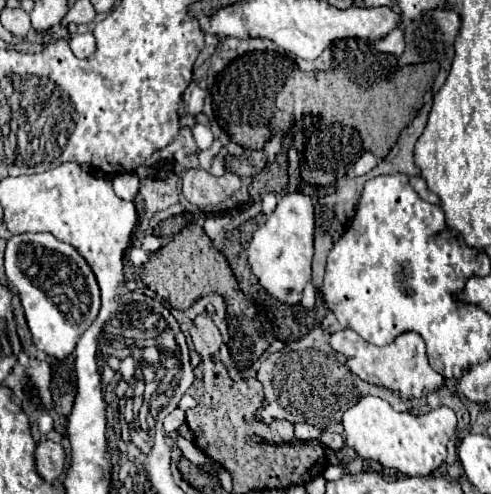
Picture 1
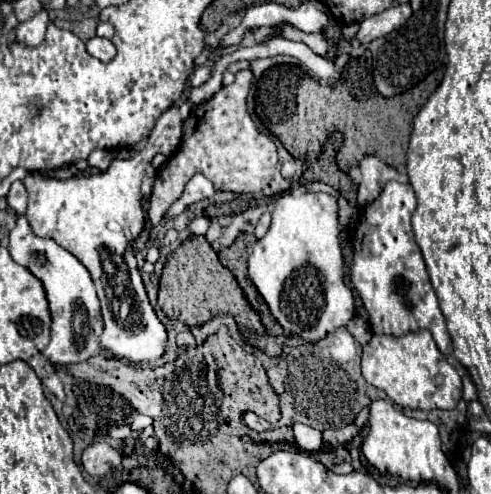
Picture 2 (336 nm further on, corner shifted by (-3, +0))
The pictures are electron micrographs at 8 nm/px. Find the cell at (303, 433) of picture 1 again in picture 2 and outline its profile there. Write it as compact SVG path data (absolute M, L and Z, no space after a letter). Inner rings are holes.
M294 423L292 425L294 429L294 439L296 439L296 445L304 451L318 451L322 447L322 433L304 425L304 423Z

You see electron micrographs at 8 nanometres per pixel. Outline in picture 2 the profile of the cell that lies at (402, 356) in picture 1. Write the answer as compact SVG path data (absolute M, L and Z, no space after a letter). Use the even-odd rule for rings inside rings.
M416 331L402 337L372 335L372 339L364 345L362 375L370 385L382 389L404 409L454 409L462 399L460 375L438 351L430 331Z

